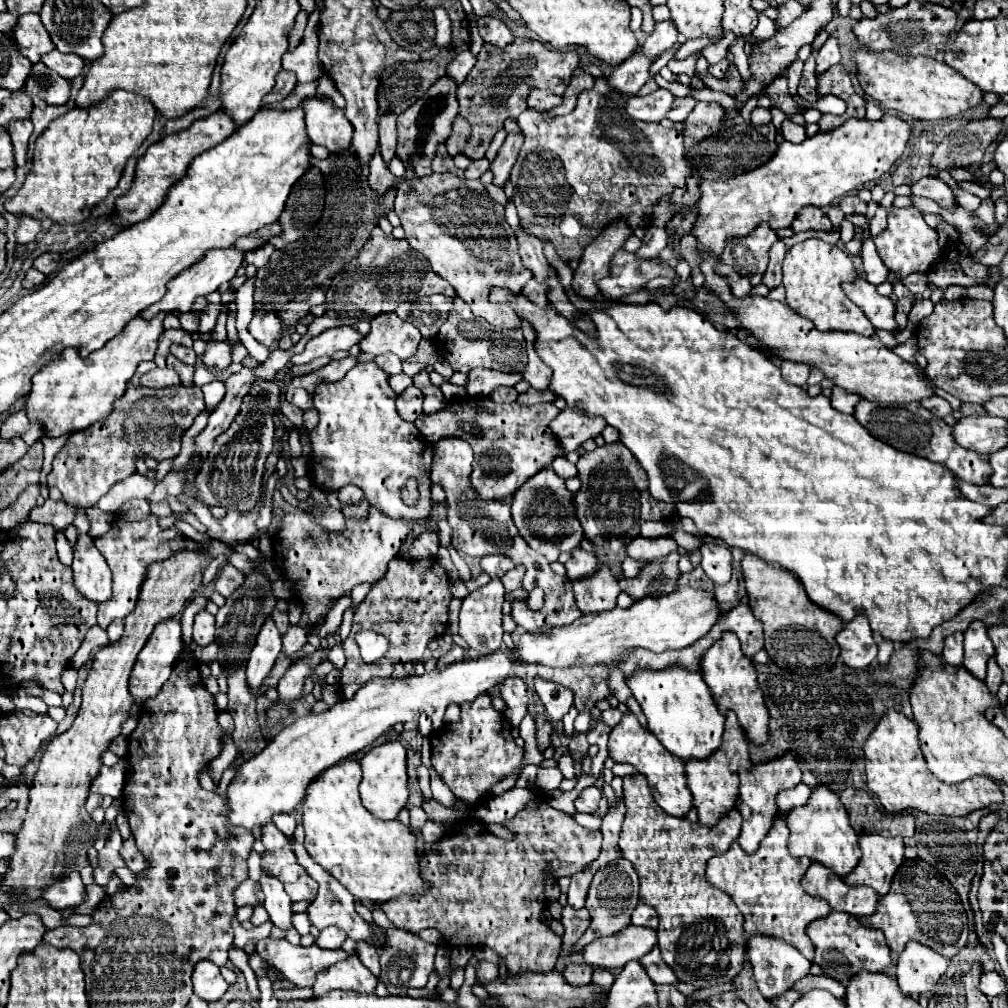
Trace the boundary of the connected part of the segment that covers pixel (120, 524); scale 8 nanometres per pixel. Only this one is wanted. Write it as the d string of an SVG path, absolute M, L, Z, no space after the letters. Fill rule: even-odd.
M148 516L144 520L122 520L122 518L116 518L112 522L112 528L104 534L104 536L98 536L94 540L96 548L100 550L100 554L106 558L110 570L112 570L112 576L114 576L114 586L112 586L112 598L108 602L102 602L98 604L98 626L102 630L106 630L106 626L114 620L114 618L124 618L130 614L130 610L134 608L136 604L136 598L138 598L138 590L140 590L140 584L146 576L146 566L156 562L156 560L164 560L168 558L170 554L178 552L178 550L196 550L196 544L182 534L178 532L174 526L172 528L166 528L162 530L158 526L158 518L156 516Z

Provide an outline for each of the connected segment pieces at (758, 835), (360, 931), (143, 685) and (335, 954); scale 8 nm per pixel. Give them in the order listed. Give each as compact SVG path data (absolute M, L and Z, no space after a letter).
M782 754L774 760L762 762L762 764L754 764L750 766L750 770L740 770L740 804L736 806L744 818L742 824L742 834L738 838L738 844L750 854L754 850L758 850L760 840L768 834L774 816L778 814L776 808L776 794L782 788L792 788L802 780L802 770L798 766L798 760L792 758L792 754Z
M294 842L294 852L296 852L296 856L298 856L298 862L306 868L306 872L320 884L320 890L318 890L318 896L314 898L314 902L308 906L308 910L306 910L306 914L308 914L308 920L310 920L310 924L314 926L314 928L318 928L318 930L324 930L326 926L338 926L340 930L344 930L352 940L366 940L366 942L370 942L370 944L376 944L374 940L372 940L372 928L358 916L358 912L354 910L354 898L352 898L352 894L332 876L332 874L328 874L328 870L324 870L320 864L316 864L312 858L310 858L310 854L306 852L306 848L302 846L302 844L296 844Z
M168 618L168 622L160 622L156 630L152 632L152 638L148 638L144 650L140 652L140 658L136 660L136 666L130 676L130 694L134 702L142 705L146 698L152 698L160 692L164 682L168 680L172 668L178 662L178 656L182 652L182 636L180 636L180 620L178 618Z
M262 938L256 940L256 952L262 960L276 968L296 986L312 986L314 976L338 960L344 960L348 952L344 950L324 950L316 944L312 946L292 946L284 938Z

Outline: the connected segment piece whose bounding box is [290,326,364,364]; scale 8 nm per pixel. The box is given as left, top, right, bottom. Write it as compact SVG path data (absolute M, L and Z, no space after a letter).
M336 326L336 328L328 328L322 334L318 334L316 338L308 340L306 348L302 354L294 354L290 360L294 364L308 364L320 356L332 356L338 350L350 350L352 346L356 346L364 336L354 328L354 326Z

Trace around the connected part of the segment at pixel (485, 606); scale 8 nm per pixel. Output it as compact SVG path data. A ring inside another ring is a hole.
M492 578L488 584L476 588L462 600L460 610L460 636L466 640L466 644L478 654L492 654L502 646L502 602L504 602L506 590L502 586L500 578Z

